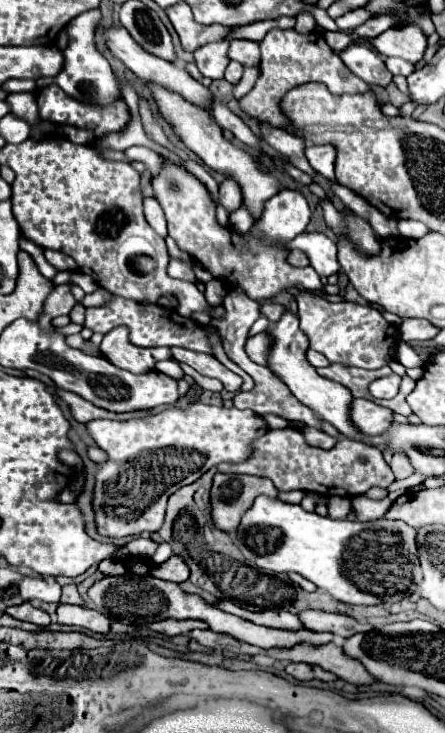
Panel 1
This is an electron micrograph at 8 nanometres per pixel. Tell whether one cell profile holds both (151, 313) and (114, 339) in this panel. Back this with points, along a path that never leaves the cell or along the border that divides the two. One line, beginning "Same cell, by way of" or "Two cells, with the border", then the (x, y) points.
Two cells, with the border (104, 335), (109, 330), (123, 325), (129, 329), (129, 340), (135, 346), (170, 347)

